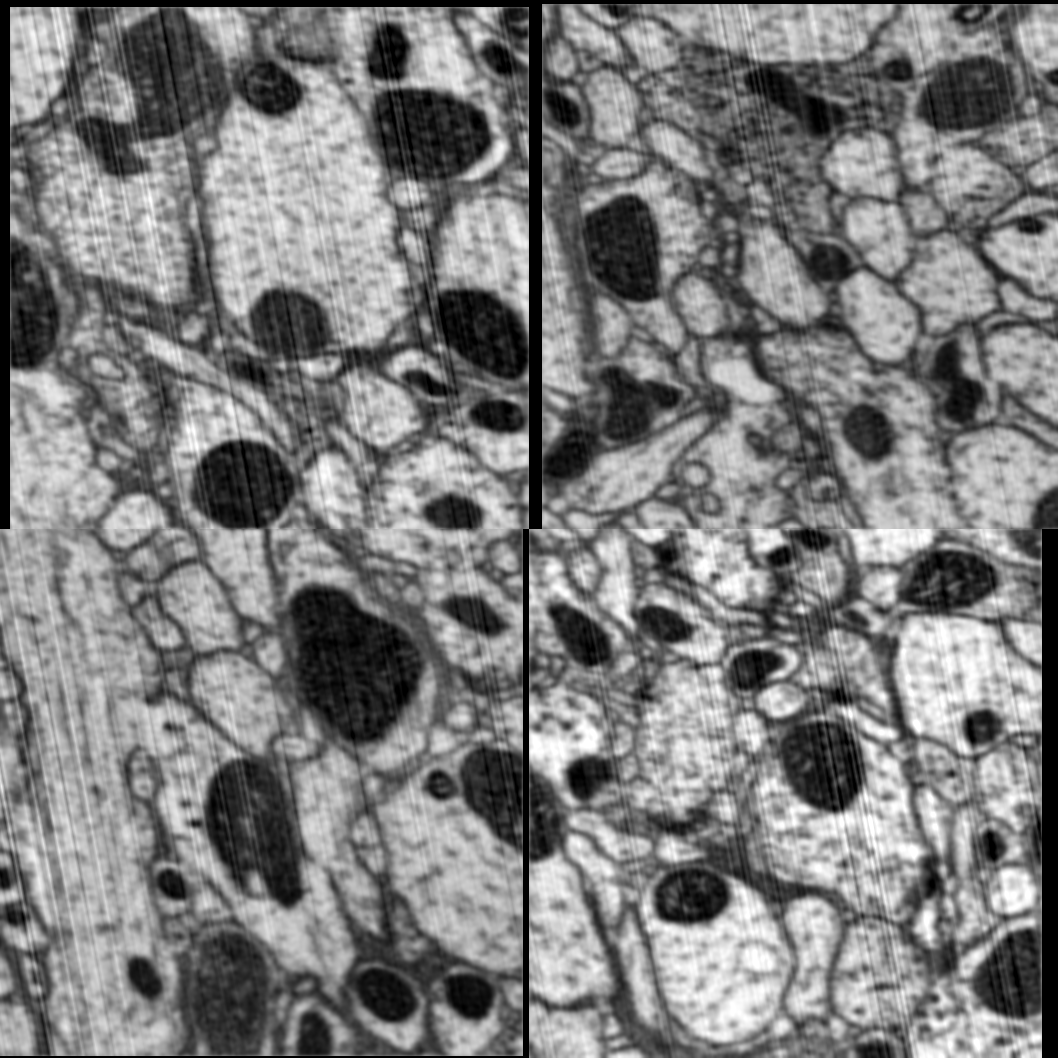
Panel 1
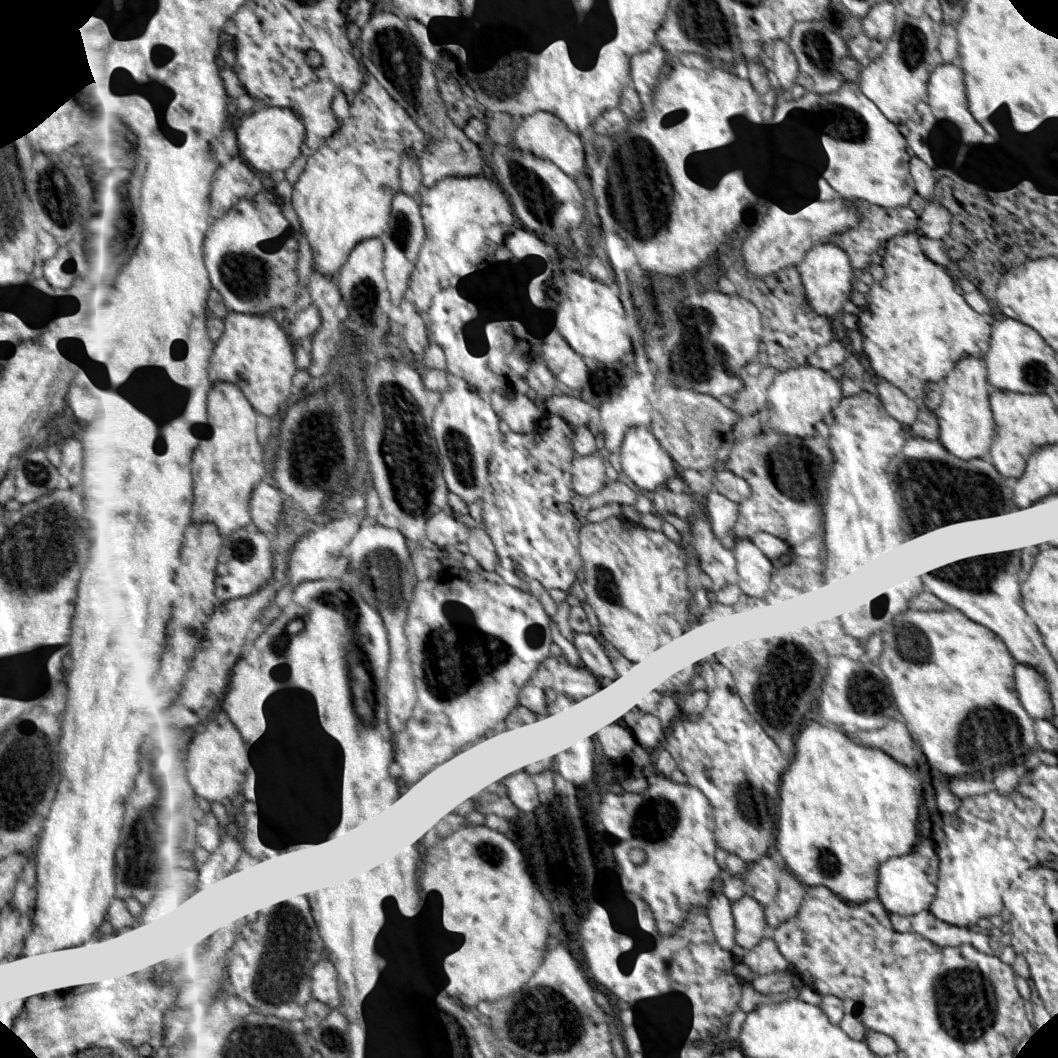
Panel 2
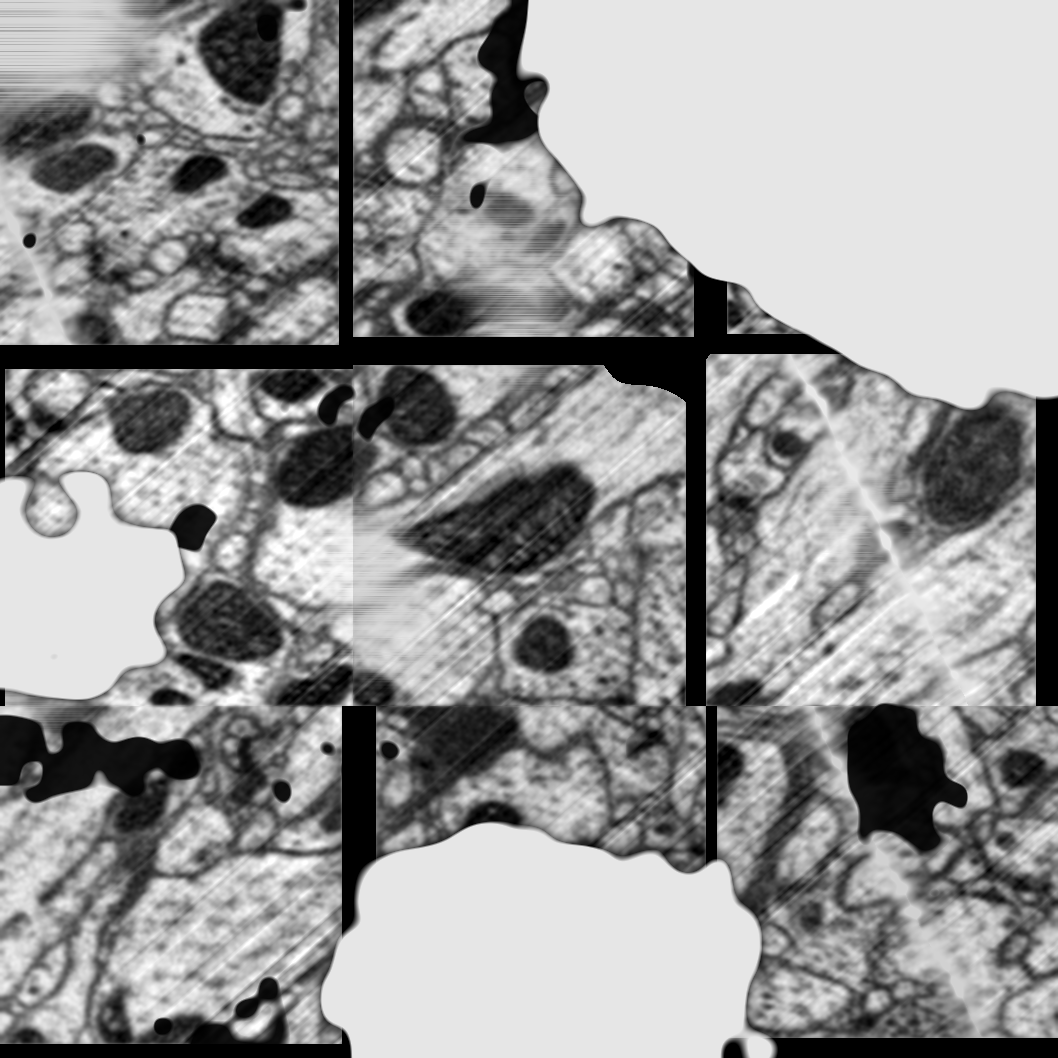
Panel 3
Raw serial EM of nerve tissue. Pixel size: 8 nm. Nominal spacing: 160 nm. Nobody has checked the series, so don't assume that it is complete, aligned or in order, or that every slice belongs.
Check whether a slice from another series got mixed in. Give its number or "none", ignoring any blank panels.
none

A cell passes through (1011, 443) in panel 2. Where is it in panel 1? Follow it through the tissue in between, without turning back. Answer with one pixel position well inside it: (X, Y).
(959, 287)

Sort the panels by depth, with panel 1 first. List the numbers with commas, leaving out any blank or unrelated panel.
1, 3, 2

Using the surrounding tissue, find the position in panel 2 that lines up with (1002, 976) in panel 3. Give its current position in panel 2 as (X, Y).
(952, 351)

